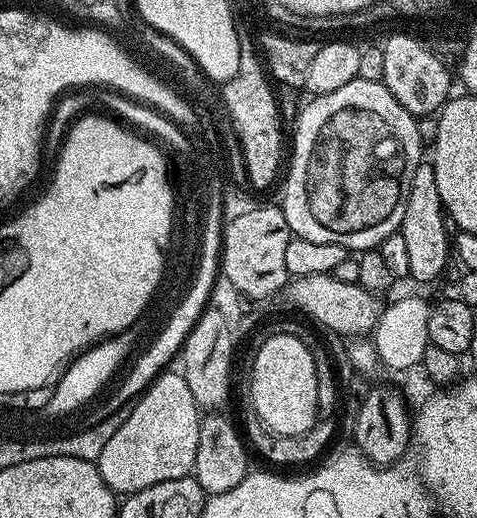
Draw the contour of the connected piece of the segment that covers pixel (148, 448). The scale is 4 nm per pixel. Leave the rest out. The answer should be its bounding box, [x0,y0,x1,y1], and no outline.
[95,370,203,496]

